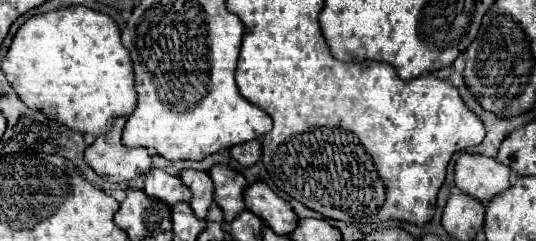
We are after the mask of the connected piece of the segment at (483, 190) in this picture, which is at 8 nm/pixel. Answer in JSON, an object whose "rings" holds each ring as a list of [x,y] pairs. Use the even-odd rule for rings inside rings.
{"rings":[[[461,154],[455,164],[455,184],[461,192],[489,202],[493,196],[509,188],[511,168],[497,158],[481,154]]]}

